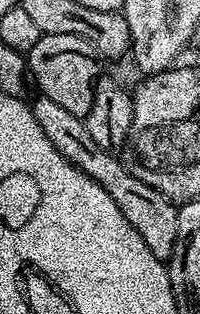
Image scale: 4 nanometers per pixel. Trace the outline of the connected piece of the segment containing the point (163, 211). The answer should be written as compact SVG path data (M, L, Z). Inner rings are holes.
M37 95L35 101L31 101L30 107L33 118L40 124L44 131L46 141L73 166L80 167L90 179L96 180L102 190L108 192L116 206L123 213L124 218L136 228L145 238L145 243L152 250L152 256L163 260L169 260L172 256L172 248L175 247L178 212L175 203L156 192L155 189L136 180L128 172L125 163L111 151L100 148L92 134L88 132L86 123L72 112L65 111L60 104L53 103L47 97Z

